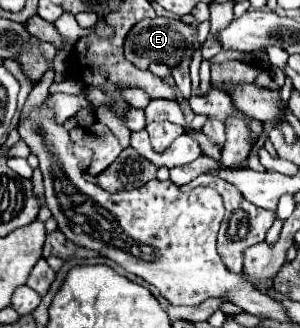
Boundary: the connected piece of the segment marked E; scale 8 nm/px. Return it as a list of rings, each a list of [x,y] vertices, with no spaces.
[[[168,17],[144,19],[136,23],[126,37],[124,45],[126,59],[140,69],[148,69],[150,63],[164,63],[168,67],[176,67],[184,61],[184,57],[190,57],[194,53],[194,35],[196,25],[188,25],[180,19],[168,19]]]

